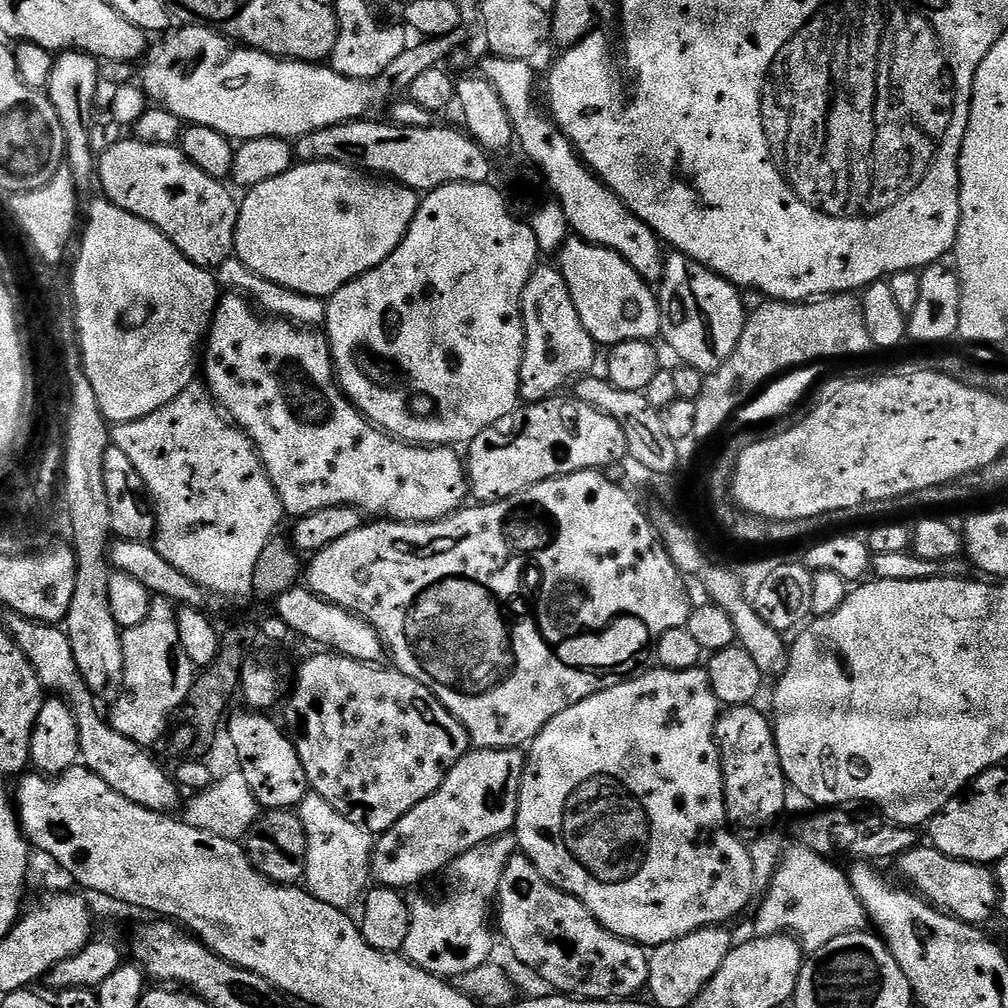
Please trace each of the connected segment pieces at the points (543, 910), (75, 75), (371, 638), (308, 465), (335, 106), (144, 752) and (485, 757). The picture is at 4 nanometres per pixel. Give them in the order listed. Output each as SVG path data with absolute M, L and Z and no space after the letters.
M517 854L515 856L512 856L510 858L510 862L506 862L506 870L502 870L502 882L500 883L500 894L498 897L498 916L499 912L500 912L500 928L498 924L499 935L500 932L502 935L504 935L504 940L506 943L508 943L509 950L512 951L514 955L516 955L517 962L520 963L522 967L529 968L529 970L532 971L534 975L541 976L541 978L544 979L545 982L548 983L550 987L552 987L549 989L555 990L557 993L563 994L565 996L571 996L577 1000L630 1000L639 997L641 993L643 993L645 989L647 989L649 953L645 951L645 949L641 947L641 945L634 944L630 940L624 940L620 936L615 936L614 933L608 932L605 928L603 928L602 925L600 925L600 923L595 918L592 917L592 915L590 914L590 910L586 910L586 906L582 906L582 902L578 902L578 898L574 898L570 894L566 894L562 890L558 890L550 882L546 882L546 878L542 878L542 874L538 874L536 872L535 866L528 860L528 857L523 854Z
M69 50L53 59L52 74L46 95L64 127L66 166L71 169L77 185L93 183L98 172L98 156L92 153L92 111L96 108L96 95L100 92L101 61L86 52Z
M307 586L291 588L286 594L279 596L274 601L274 612L282 618L282 622L286 622L286 626L290 626L293 634L297 637L305 636L306 639L321 644L321 649L348 656L360 664L376 666L381 663L380 659L385 659L386 649L374 626L367 624L361 616L355 616L353 612L347 612L345 608L324 600Z
M224 294L220 297L220 303L216 305L212 327L208 329L206 337L206 351L202 356L202 376L205 376L203 379L206 381L208 391L212 394L212 399L231 417L236 427L242 429L251 438L252 444L256 447L256 453L260 456L260 461L264 463L264 468L268 471L270 482L278 494L280 505L284 507L285 513L289 517L299 518L306 514L314 514L318 510L326 510L334 506L346 506L347 508L359 508L361 513L367 514L369 517L383 518L388 522L425 524L435 520L445 520L448 516L461 511L465 507L464 499L467 501L470 496L468 473L461 453L459 456L456 453L459 451L452 446L406 444L404 441L396 439L395 436L390 436L387 432L377 428L372 421L354 407L351 400L341 390L340 381L336 378L336 365L332 363L332 349L328 347L327 339L321 333L319 336L316 332L319 331L297 326L284 318L265 318L243 295Z
M180 26L161 40L164 41L161 44L153 43L146 53L148 65L144 68L142 88L147 99L170 109L180 121L218 130L218 134L227 136L233 142L271 136L295 142L314 130L349 124L352 120L367 117L371 113L368 111L376 104L375 83L351 80L320 62L285 60L269 52L260 52L257 48L234 47L233 41L219 32L213 32L211 28Z
M8 612L5 617L3 627L8 635L15 639L26 659L32 663L36 677L40 679L41 689L48 691L49 688L52 691L49 693L59 693L71 704L72 713L78 722L78 742L83 767L98 774L98 778L102 778L106 786L118 790L122 798L130 798L130 802L146 806L155 812L175 813L182 795L175 779L169 773L167 776L156 765L155 758L151 756L153 753L149 749L142 747L138 742L130 742L126 734L118 734L105 717L103 720L95 712L95 708L98 707L97 701L78 670L78 662L74 662L74 650L70 650L70 638L63 627L27 620L25 616L19 616L16 612Z
M515 748L469 750L450 770L440 789L430 798L418 802L410 814L406 814L390 830L379 833L372 849L371 879L385 888L405 890L423 882L427 876L449 867L456 857L466 854L470 849L493 840L496 836L507 836L515 829L516 811L520 801L520 787L524 773L523 751Z

